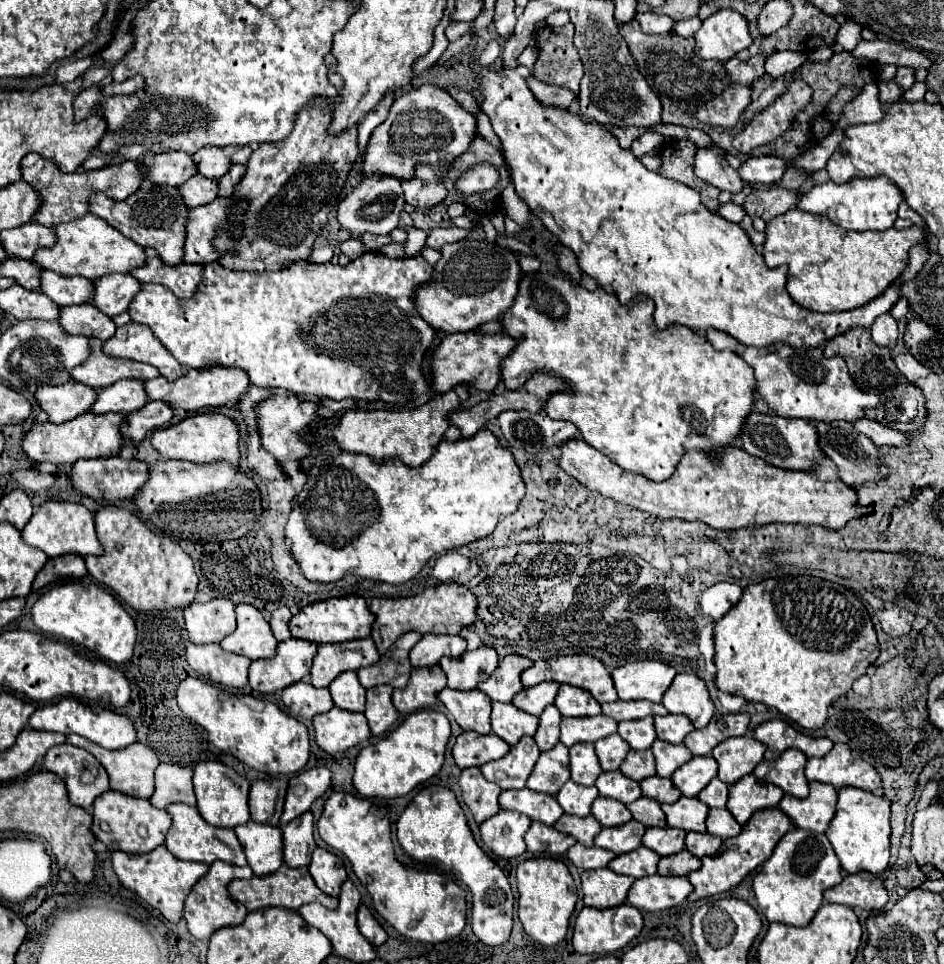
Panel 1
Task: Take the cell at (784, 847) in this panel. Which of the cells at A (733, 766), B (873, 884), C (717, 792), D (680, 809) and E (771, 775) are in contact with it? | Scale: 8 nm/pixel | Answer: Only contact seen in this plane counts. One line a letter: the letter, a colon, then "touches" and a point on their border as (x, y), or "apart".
A: apart
B: touches (831, 886)
C: apart
D: apart
E: apart

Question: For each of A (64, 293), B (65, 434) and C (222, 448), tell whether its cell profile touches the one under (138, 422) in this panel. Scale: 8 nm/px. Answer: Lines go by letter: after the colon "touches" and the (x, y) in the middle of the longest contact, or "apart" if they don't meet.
A: apart
B: touches (122, 432)
C: touches (162, 427)

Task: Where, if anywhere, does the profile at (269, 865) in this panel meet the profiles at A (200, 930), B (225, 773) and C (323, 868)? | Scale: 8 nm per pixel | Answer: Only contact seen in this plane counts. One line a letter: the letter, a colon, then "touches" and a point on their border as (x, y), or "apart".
A: touches (251, 868)
B: touches (242, 824)
C: apart

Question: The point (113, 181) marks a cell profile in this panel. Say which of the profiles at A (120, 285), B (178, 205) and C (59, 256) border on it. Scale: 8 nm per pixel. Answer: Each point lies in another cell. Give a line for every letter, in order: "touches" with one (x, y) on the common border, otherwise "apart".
A: apart
B: touches (112, 197)
C: touches (72, 220)

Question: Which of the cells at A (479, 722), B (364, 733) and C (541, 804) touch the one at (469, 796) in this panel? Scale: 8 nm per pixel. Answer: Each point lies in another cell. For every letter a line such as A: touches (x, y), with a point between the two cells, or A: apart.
A: apart
B: apart
C: touches (498, 798)

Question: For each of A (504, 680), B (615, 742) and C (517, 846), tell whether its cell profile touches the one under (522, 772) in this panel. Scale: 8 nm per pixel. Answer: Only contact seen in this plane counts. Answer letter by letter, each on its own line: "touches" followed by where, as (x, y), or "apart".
A: apart
B: apart
C: apart

